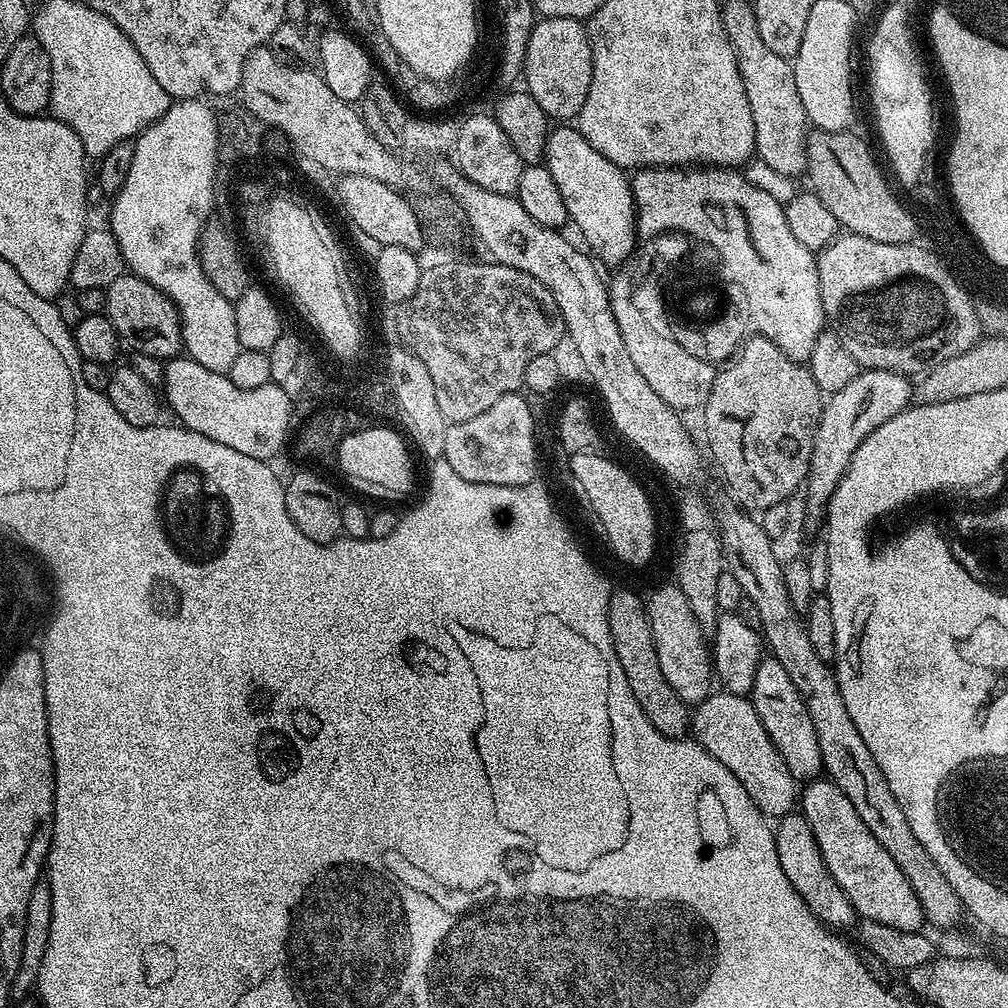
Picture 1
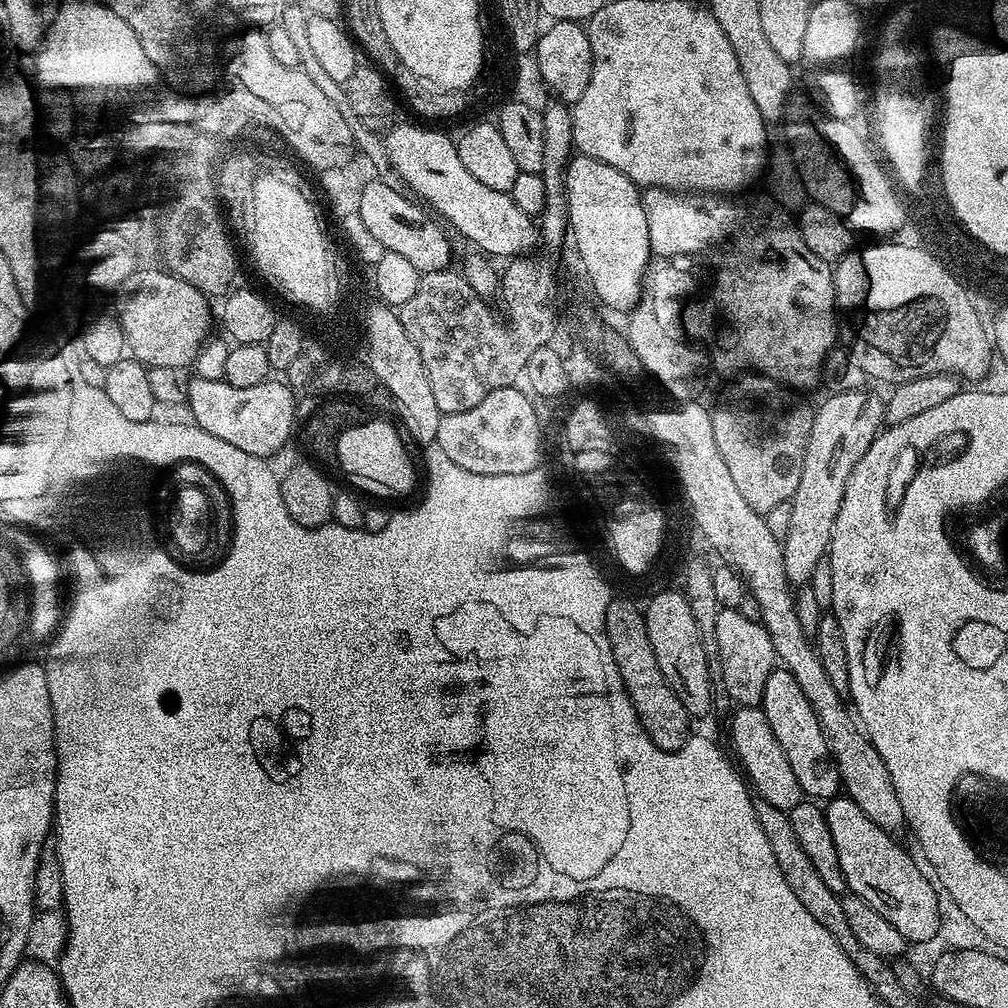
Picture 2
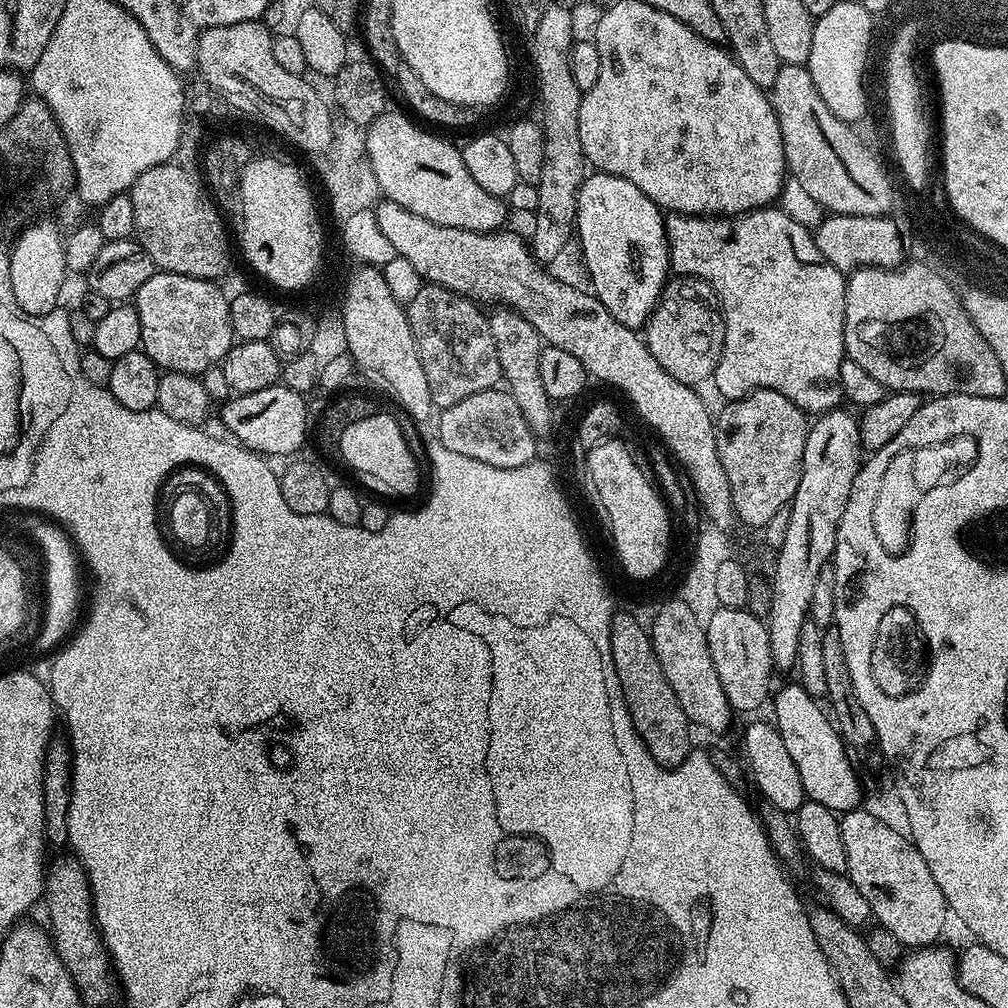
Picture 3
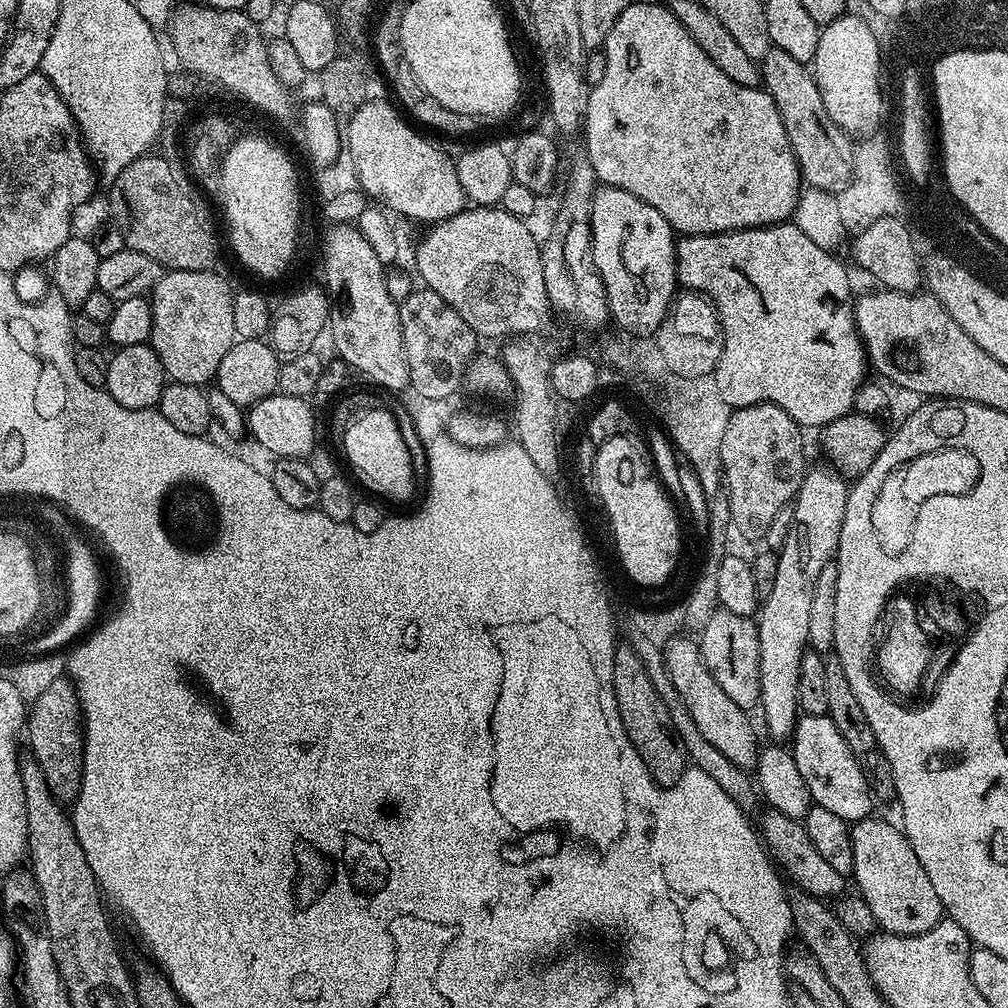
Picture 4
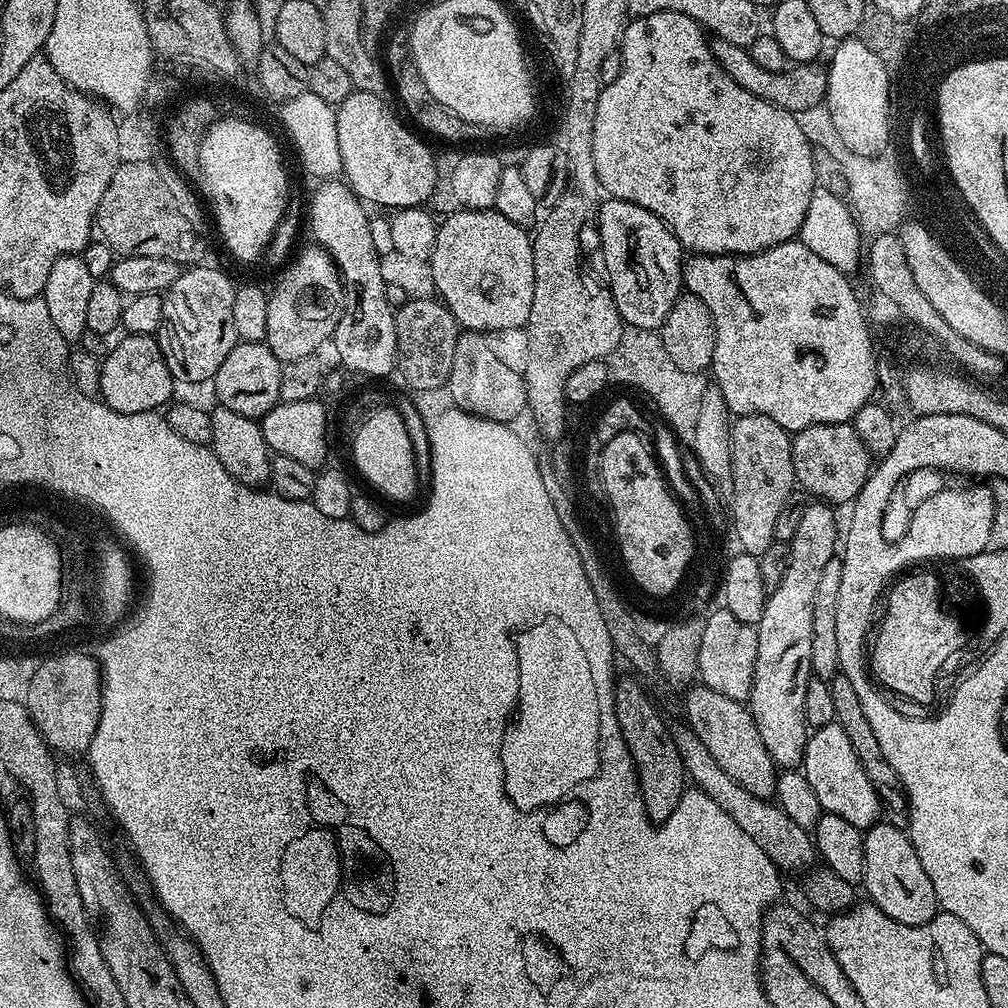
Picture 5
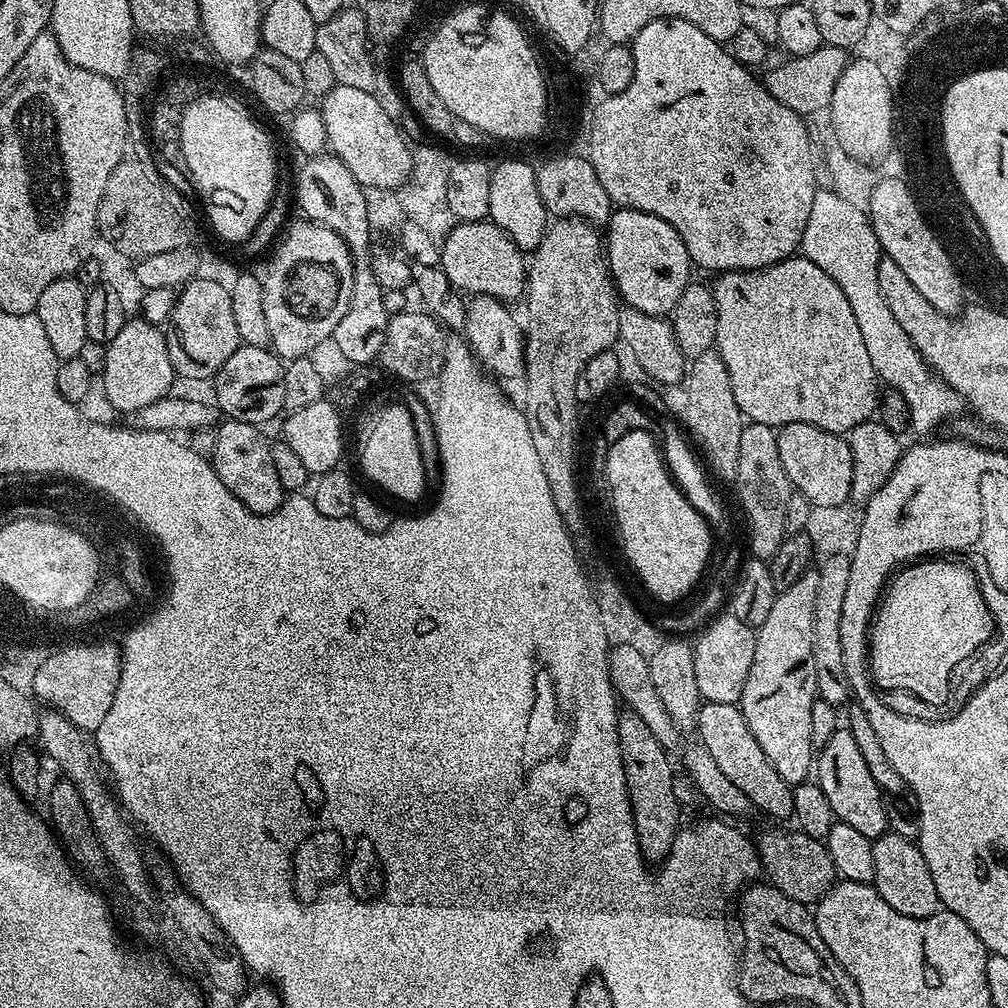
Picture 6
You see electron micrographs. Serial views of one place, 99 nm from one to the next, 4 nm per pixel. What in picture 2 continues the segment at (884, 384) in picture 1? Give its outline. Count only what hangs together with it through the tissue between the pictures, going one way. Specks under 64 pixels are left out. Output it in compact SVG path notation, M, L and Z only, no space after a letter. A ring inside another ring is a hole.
M836 390L829 400L815 409L810 426L810 442L806 442L806 458L802 462L802 478L792 495L790 526L782 542L786 578L789 585L804 586L811 581L814 566L825 560L832 545L834 518L846 494L846 482L854 474L854 466L870 450L878 433L885 427L884 400L869 390L846 392Z

